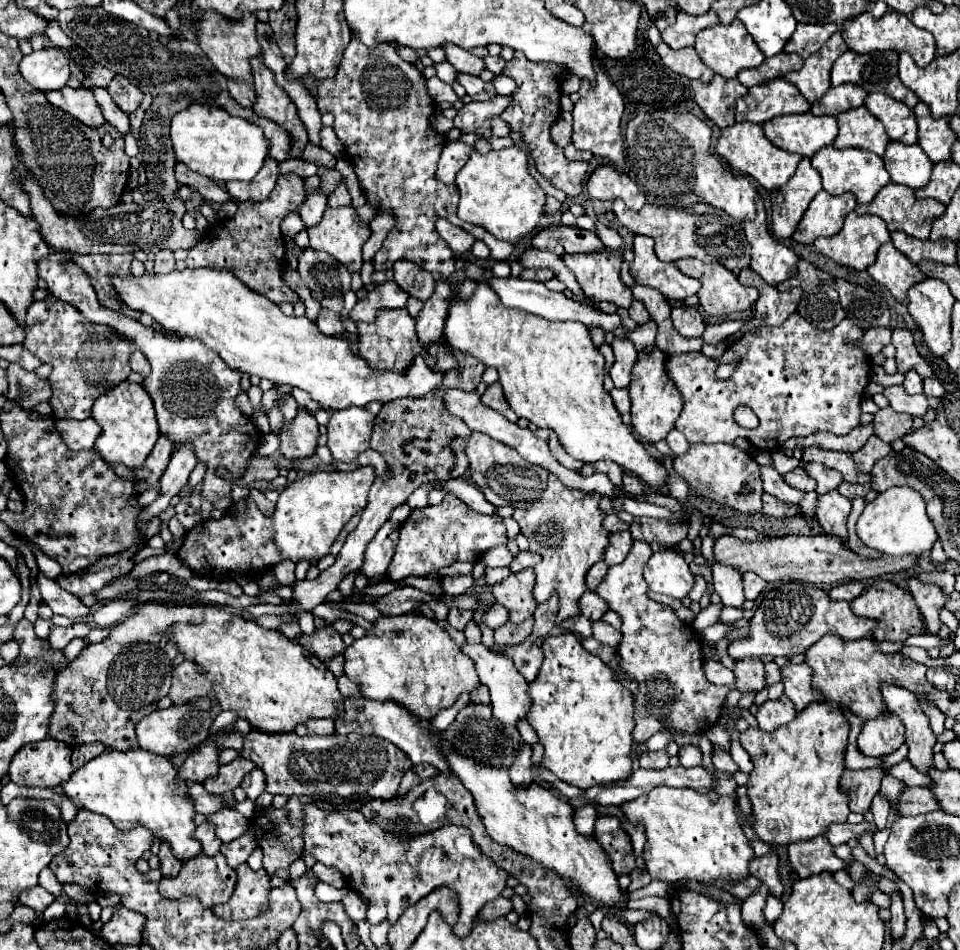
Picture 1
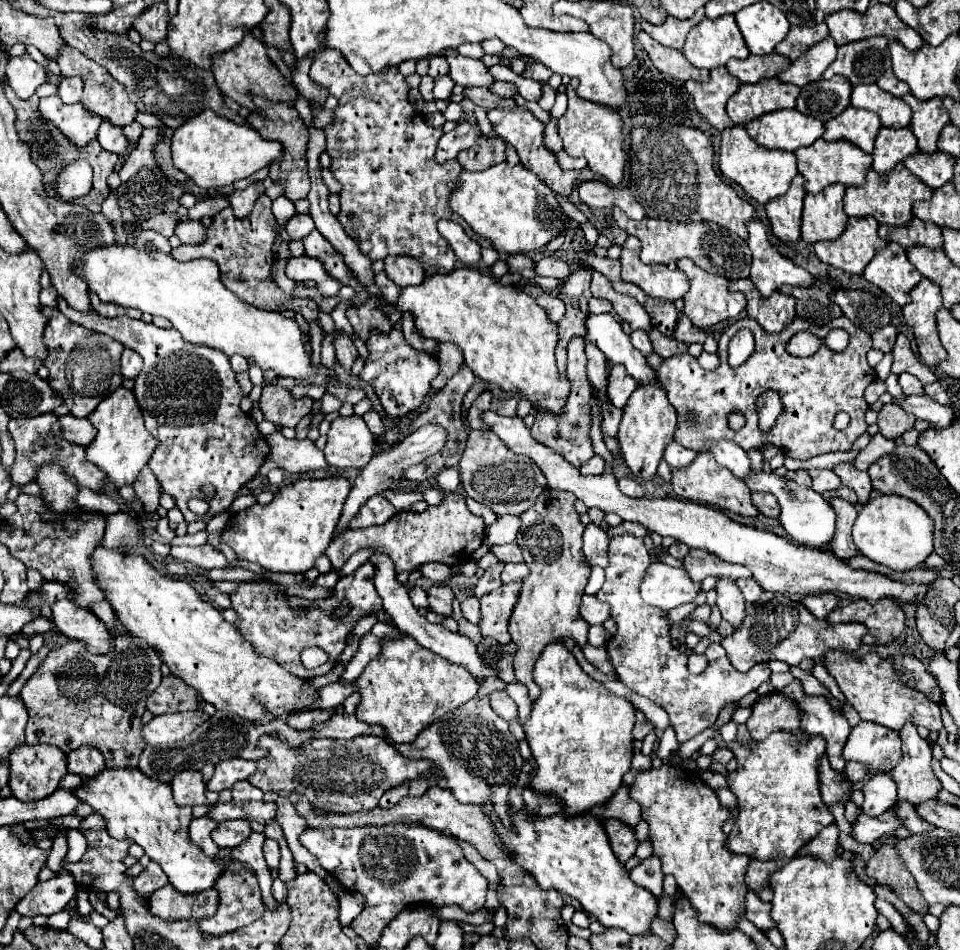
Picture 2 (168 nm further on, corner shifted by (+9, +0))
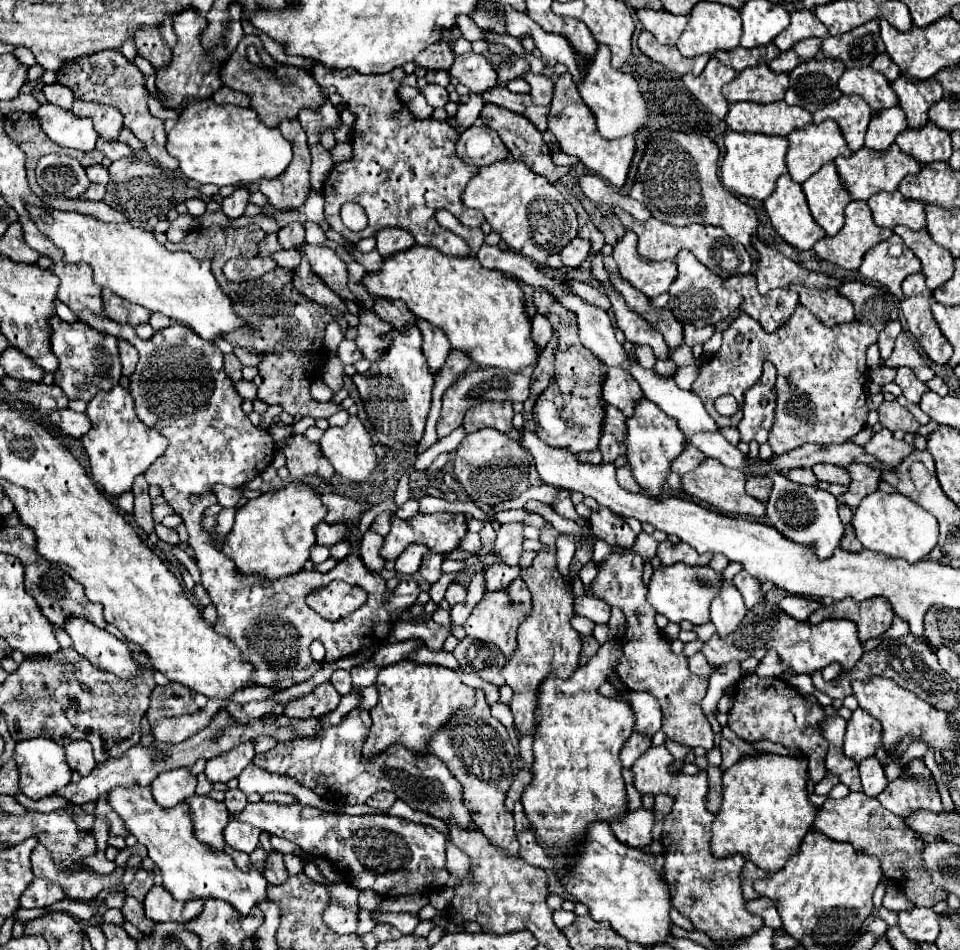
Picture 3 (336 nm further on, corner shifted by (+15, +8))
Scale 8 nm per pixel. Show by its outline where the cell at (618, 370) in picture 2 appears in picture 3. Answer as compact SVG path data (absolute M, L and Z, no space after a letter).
M620 368L608 370L608 380L604 382L604 400L608 400L608 404L620 408L626 416L632 416L636 402L642 398L642 388L628 372L620 372Z

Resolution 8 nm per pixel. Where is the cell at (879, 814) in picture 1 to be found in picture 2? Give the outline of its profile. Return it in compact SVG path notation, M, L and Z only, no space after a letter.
M876 774L864 786L864 814L878 816L896 804L896 784L888 774Z

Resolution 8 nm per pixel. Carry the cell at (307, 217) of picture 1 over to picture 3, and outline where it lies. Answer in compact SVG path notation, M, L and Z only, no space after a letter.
M292 222L290 226L286 226L278 232L278 240L284 250L290 250L290 248L298 248L300 244L304 244L304 234L306 234L304 226L298 222Z

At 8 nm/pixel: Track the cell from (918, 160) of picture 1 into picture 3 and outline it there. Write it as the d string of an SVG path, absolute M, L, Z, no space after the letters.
M898 106L874 112L866 130L866 146L872 150L888 150L906 126L906 116Z

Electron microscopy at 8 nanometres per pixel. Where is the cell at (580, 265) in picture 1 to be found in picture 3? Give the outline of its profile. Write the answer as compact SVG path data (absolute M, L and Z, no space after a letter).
M608 290L608 296L612 302L612 310L616 312L616 324L624 332L626 340L634 344L646 344L654 350L656 358L668 360L670 348L664 342L664 338L660 336L660 332L656 332L646 320L640 320L640 316L634 316L634 312L630 312L630 308L624 304L622 296L616 296L610 290Z

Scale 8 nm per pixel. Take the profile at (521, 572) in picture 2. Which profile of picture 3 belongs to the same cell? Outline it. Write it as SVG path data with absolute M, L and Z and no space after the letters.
M494 564L484 570L484 588L486 592L496 592L506 588L512 580L520 576L518 566L508 566L508 564Z

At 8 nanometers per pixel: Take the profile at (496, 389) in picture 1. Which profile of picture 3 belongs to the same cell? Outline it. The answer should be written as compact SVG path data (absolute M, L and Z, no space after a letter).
M484 402L466 412L464 430L470 434L470 432L482 430L482 428L496 428L496 430L508 434L512 430L512 418L514 418L512 404Z

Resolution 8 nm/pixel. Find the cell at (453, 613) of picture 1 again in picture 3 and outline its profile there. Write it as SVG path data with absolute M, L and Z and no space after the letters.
M428 550L428 552L424 554L424 558L422 558L422 564L420 564L420 574L422 574L422 578L424 578L426 582L430 582L430 584L438 582L438 578L442 576L442 572L440 572L442 562L444 562L444 556Z

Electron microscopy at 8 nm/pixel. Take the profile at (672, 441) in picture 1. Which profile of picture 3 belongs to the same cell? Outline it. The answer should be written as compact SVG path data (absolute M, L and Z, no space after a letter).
M688 444L688 448L684 448L684 452L672 462L672 472L676 472L676 474L686 474L686 472L692 472L698 464L702 464L704 462L704 454L698 450L698 448L692 448L690 444Z

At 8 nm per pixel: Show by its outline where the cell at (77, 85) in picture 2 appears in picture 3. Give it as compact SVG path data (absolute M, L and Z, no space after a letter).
M54 82L54 84L44 86L42 92L44 92L46 102L50 102L50 104L54 104L54 106L60 106L60 108L64 108L64 110L70 110L70 108L72 108L74 96L72 96L72 92L68 92L68 88L64 88L64 86L60 86L60 84Z

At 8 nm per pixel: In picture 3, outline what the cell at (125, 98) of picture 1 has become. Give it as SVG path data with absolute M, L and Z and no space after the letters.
M74 100L72 112L78 118L90 118L94 122L98 136L102 136L104 140L110 140L110 142L118 140L118 134L122 130L122 124L120 124L122 116L120 116L120 112L116 112L116 108L108 108L104 104Z

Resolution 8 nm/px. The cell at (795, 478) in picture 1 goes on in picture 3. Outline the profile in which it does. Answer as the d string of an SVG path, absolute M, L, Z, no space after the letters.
M794 468L794 470L788 470L784 472L784 476L792 482L798 482L798 484L806 484L806 486L814 486L818 480L814 476L814 472L810 468Z

